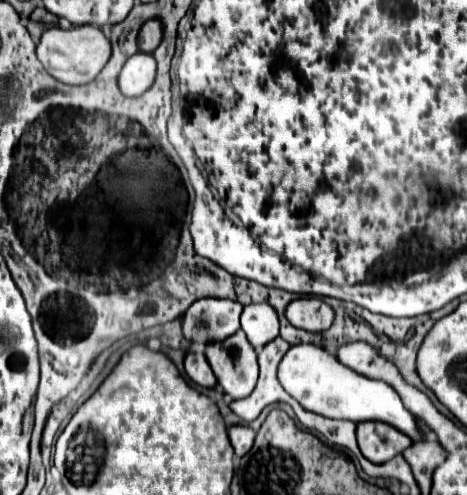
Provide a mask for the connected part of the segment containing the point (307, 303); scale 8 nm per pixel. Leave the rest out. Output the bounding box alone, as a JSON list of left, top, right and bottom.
[286,298,334,332]

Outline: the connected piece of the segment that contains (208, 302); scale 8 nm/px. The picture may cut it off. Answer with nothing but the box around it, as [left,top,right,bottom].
[184,298,242,342]

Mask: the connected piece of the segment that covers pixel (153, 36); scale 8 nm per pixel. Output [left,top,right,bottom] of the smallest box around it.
[138,18,162,52]

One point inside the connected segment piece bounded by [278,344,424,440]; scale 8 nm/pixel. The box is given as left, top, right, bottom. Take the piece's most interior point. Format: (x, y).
(312, 375)

